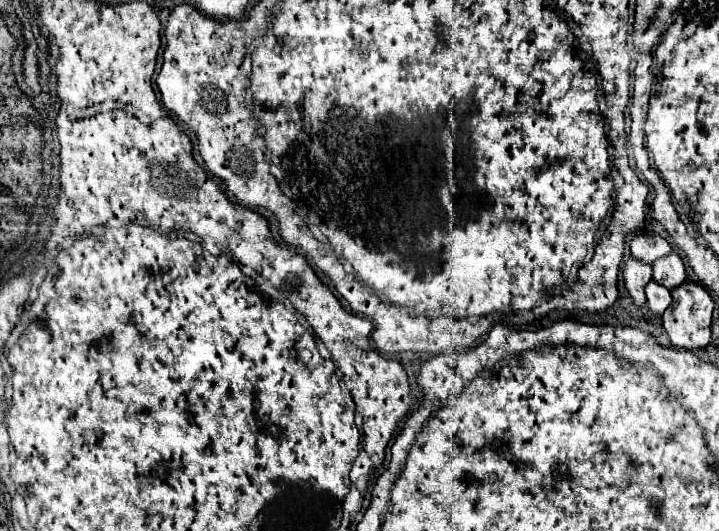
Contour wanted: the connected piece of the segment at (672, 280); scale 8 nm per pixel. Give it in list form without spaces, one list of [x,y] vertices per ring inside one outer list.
[[[671,251],[669,255],[653,261],[653,279],[659,281],[661,285],[665,285],[667,289],[681,285],[687,279],[687,275],[685,275],[685,265],[683,265],[683,259],[679,257],[679,253]]]

